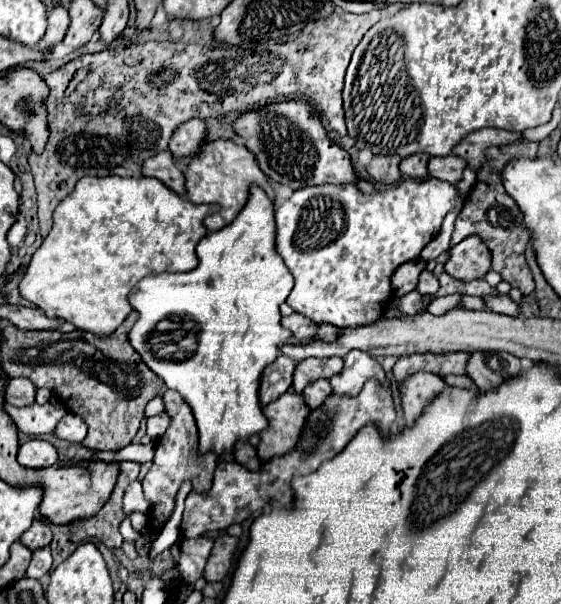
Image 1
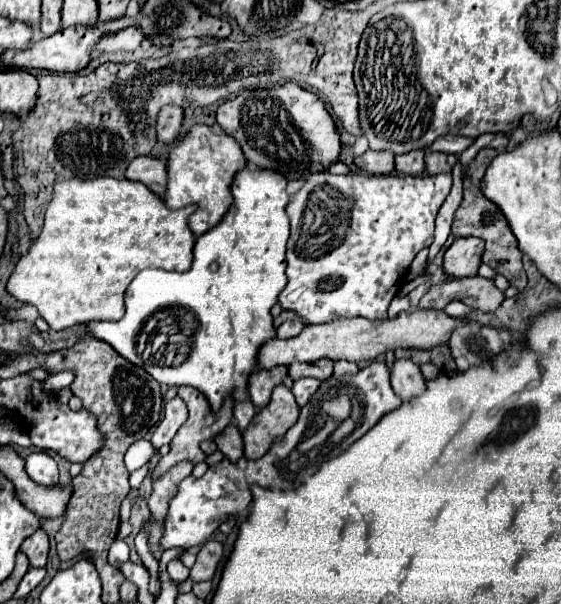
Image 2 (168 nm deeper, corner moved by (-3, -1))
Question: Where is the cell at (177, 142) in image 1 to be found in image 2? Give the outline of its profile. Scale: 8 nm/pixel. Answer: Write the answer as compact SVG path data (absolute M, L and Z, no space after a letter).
M165 107L157 119L157 137L161 143L173 145L181 137L183 127L183 109L181 107Z

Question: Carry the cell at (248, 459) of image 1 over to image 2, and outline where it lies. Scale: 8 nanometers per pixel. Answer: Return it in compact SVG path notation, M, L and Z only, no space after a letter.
M235 423L227 425L223 433L219 433L219 437L215 437L215 443L219 447L219 451L233 463L237 463L243 457L243 437L237 429Z

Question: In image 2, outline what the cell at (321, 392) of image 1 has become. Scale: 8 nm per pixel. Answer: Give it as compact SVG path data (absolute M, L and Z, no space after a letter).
M301 379L301 381L297 381L297 383L293 385L291 391L293 391L299 407L307 405L307 401L313 397L313 393L319 389L319 385L321 385L321 383L319 383L317 379Z

